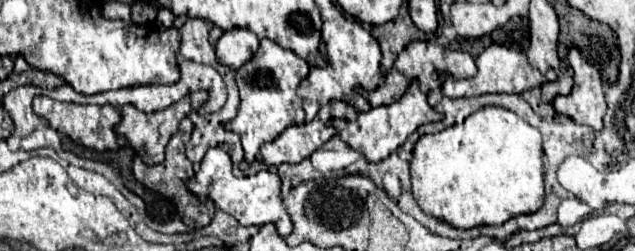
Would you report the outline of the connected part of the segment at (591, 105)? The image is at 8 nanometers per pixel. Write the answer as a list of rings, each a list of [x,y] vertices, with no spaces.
[[[570,49],[568,63],[574,69],[574,87],[568,97],[554,99],[554,109],[558,115],[568,115],[576,123],[600,131],[602,117],[608,109],[602,93],[600,73],[582,59],[578,49]]]

